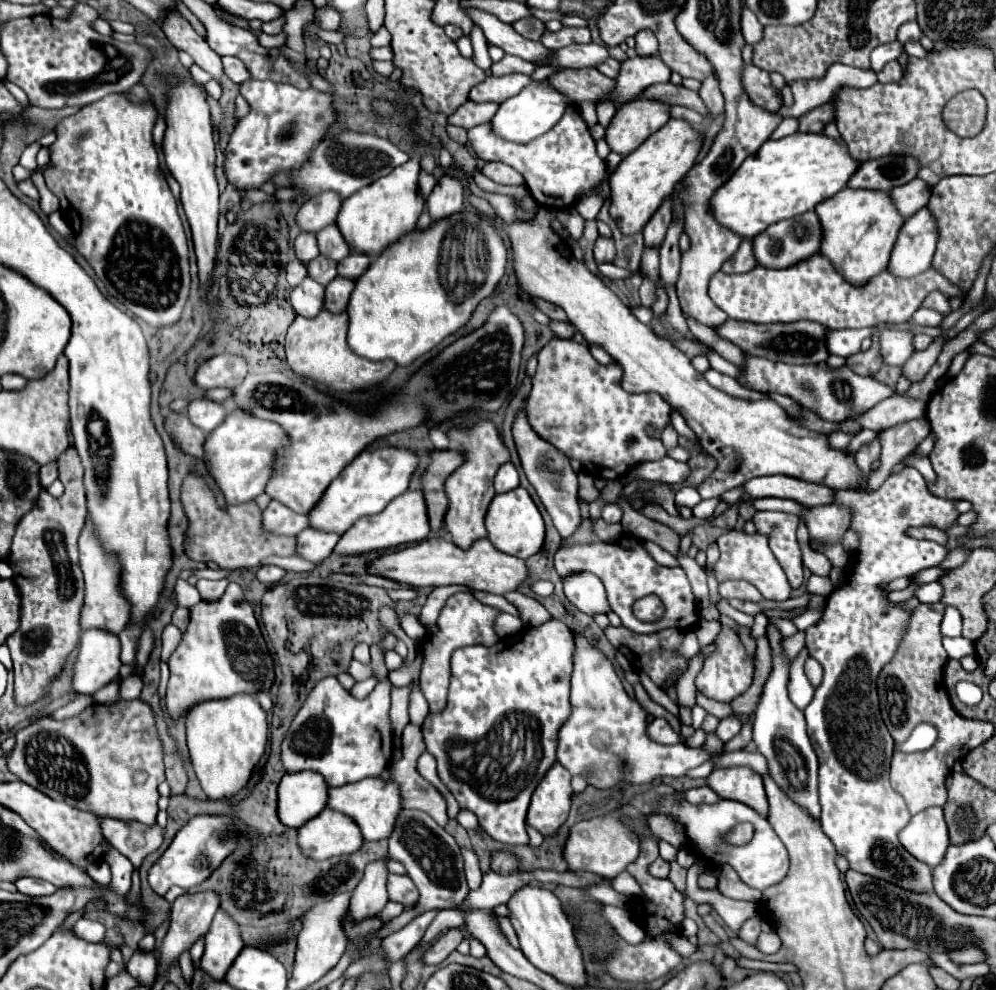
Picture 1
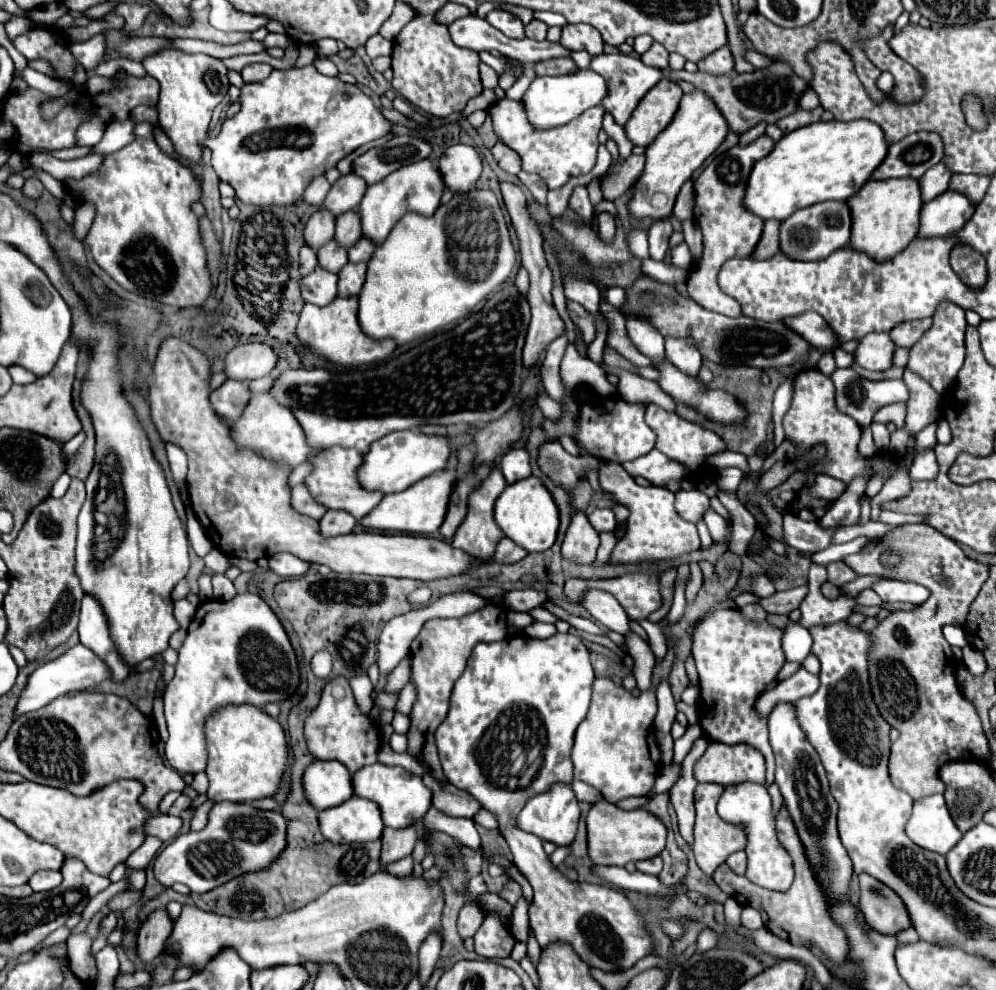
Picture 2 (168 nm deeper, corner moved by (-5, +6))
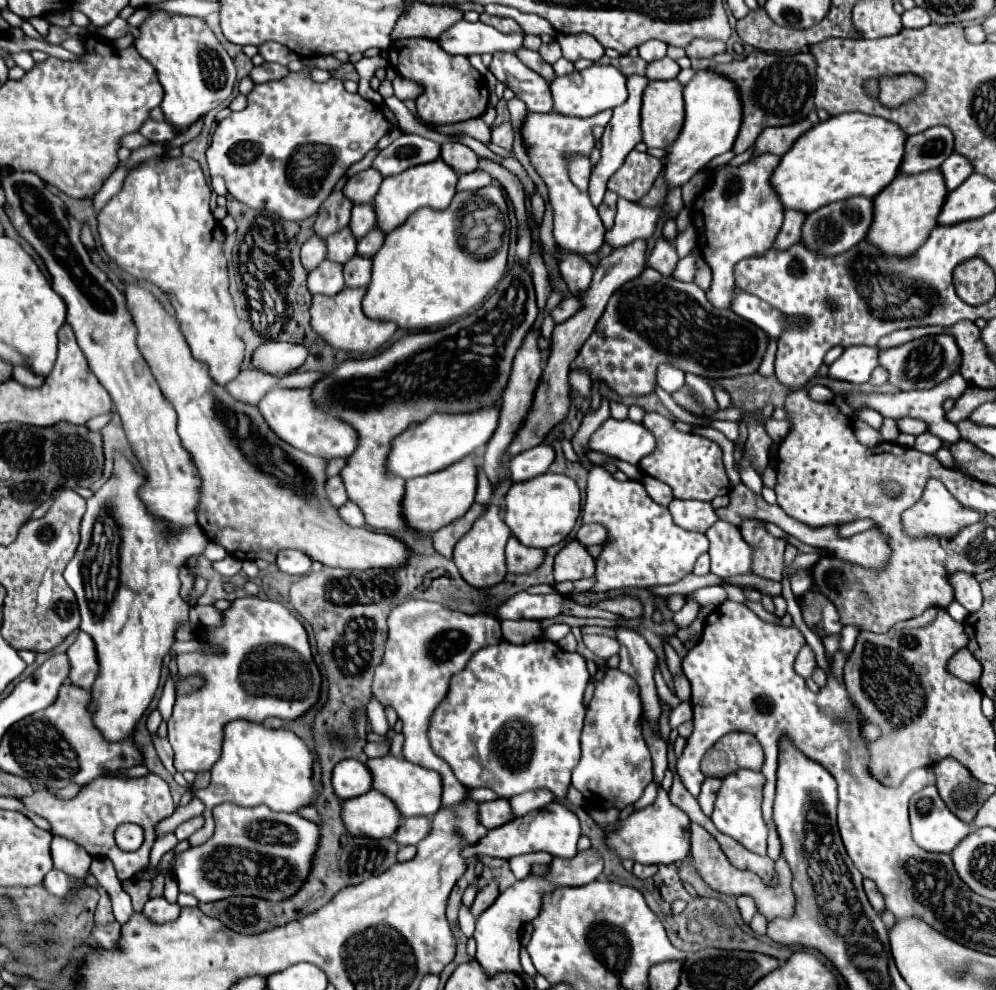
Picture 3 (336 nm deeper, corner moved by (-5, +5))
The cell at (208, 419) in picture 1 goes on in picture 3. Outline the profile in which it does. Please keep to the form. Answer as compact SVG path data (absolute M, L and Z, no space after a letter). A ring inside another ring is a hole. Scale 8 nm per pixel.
M245 368L225 388L229 390L231 396L239 398L241 402L257 404L275 386L277 386L277 376L263 372L263 370L257 370L257 368L249 368L249 370Z

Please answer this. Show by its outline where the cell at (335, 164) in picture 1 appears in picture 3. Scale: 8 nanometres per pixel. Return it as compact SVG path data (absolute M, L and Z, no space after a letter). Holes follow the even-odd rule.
M401 134L385 150L381 150L373 162L373 168L377 168L383 176L393 176L411 166L437 160L439 152L441 146L433 140L421 138L417 134Z

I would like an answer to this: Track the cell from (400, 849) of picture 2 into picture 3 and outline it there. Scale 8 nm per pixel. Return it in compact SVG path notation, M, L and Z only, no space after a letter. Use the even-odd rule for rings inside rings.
M415 816L415 818L403 818L395 840L399 844L413 844L417 846L431 830L431 820L425 816Z

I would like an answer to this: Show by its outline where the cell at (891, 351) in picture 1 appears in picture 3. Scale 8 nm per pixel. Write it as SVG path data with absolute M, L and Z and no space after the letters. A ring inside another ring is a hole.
M849 346L845 352L829 366L827 376L833 380L845 380L853 384L863 384L869 380L873 368L877 366L879 348L869 346Z

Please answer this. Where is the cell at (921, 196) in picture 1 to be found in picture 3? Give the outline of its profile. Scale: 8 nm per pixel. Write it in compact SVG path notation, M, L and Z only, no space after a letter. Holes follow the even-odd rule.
M953 152L943 164L941 164L941 172L945 176L947 188L955 190L959 184L963 184L963 180L967 180L973 174L973 164L971 160L963 158L961 154Z

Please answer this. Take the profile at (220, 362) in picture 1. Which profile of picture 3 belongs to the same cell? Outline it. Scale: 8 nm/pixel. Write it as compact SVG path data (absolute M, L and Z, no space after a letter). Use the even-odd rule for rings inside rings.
M265 342L255 350L253 366L269 374L295 372L307 358L307 348L293 342Z

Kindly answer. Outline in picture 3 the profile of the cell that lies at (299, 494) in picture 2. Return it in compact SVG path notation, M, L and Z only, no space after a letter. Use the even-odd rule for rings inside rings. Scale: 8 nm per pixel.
M333 476L333 478L327 480L327 494L329 494L333 506L343 506L349 500L341 476Z

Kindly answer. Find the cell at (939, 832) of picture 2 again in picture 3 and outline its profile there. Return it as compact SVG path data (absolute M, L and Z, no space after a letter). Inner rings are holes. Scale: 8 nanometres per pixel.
M925 786L917 794L911 796L909 802L909 818L911 818L911 830L913 830L913 840L927 852L951 852L969 832L971 826L959 820L941 800L939 792L935 786Z

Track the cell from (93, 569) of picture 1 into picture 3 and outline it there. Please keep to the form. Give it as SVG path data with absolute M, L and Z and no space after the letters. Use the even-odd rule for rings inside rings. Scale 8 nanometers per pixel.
M79 632L77 640L67 650L67 658L69 658L69 682L85 690L91 688L97 674L95 648L91 644L91 638Z

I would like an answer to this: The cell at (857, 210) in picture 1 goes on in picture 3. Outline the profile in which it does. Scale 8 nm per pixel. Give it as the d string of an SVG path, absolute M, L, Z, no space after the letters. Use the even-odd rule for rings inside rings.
M939 168L921 174L897 174L895 182L891 182L883 194L875 196L875 226L871 228L871 234L867 234L867 240L879 246L883 254L891 256L909 256L911 252L917 252L937 226L937 216L947 194L949 190Z

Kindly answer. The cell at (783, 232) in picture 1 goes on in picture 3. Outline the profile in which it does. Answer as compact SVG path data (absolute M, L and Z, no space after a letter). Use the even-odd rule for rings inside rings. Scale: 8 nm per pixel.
M855 196L855 198L847 198L843 202L831 202L807 216L807 222L803 224L803 242L807 246L811 246L811 250L819 250L827 256L835 256L835 254L841 254L841 252L849 250L851 246L859 244L861 240L865 240L871 224L873 224L873 198ZM837 216L839 216L839 220L837 220ZM821 226L823 226L823 234L821 234Z

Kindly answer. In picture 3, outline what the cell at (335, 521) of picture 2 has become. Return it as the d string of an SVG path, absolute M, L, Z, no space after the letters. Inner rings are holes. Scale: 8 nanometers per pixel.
M347 502L339 508L339 514L343 514L343 520L351 526L365 526L365 518L363 518L363 512L357 504L353 502Z

